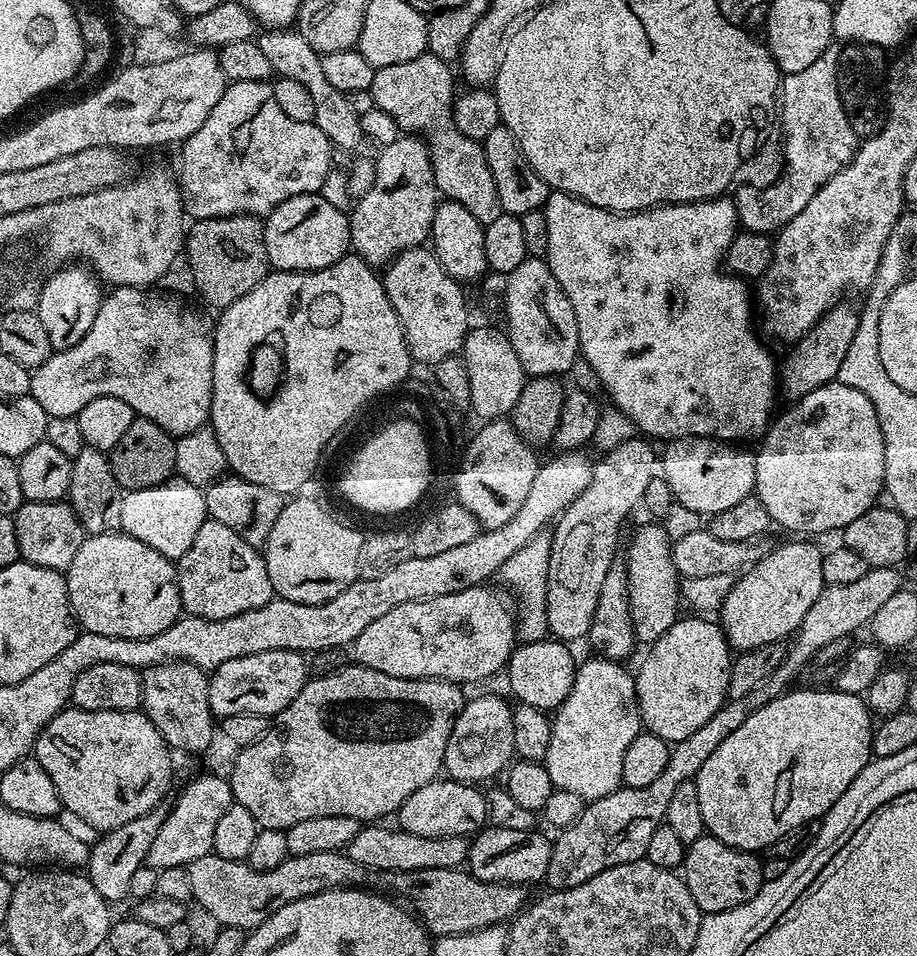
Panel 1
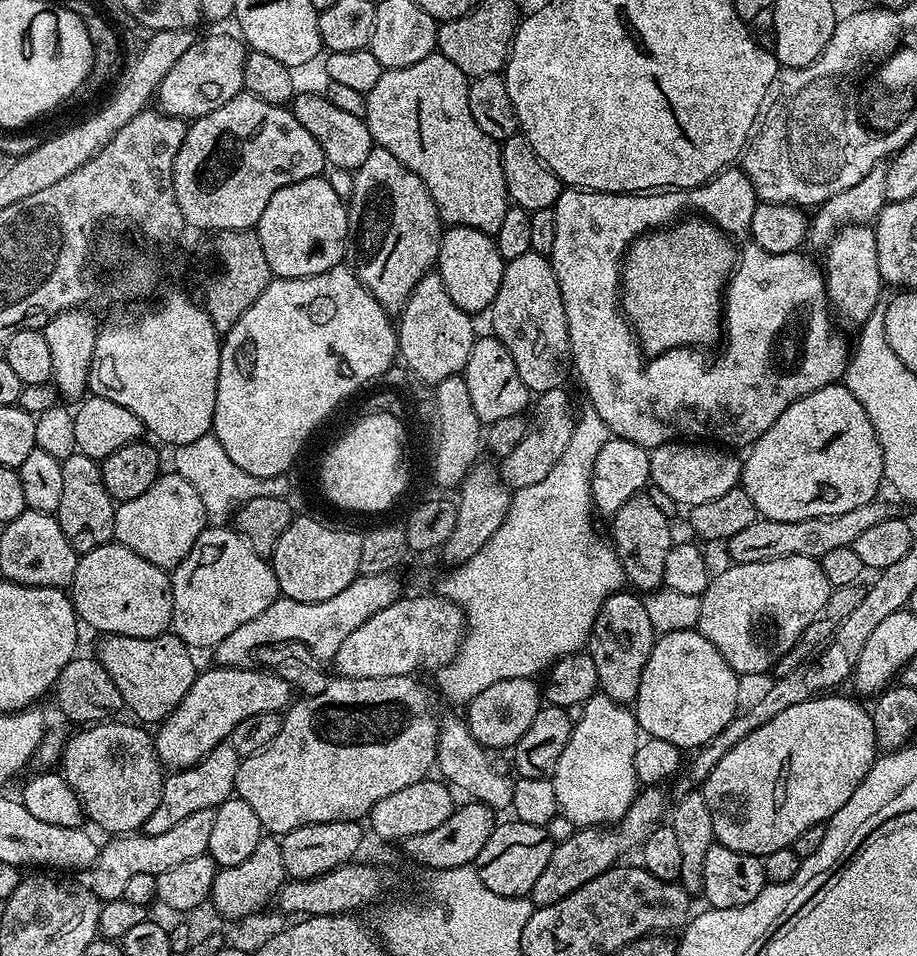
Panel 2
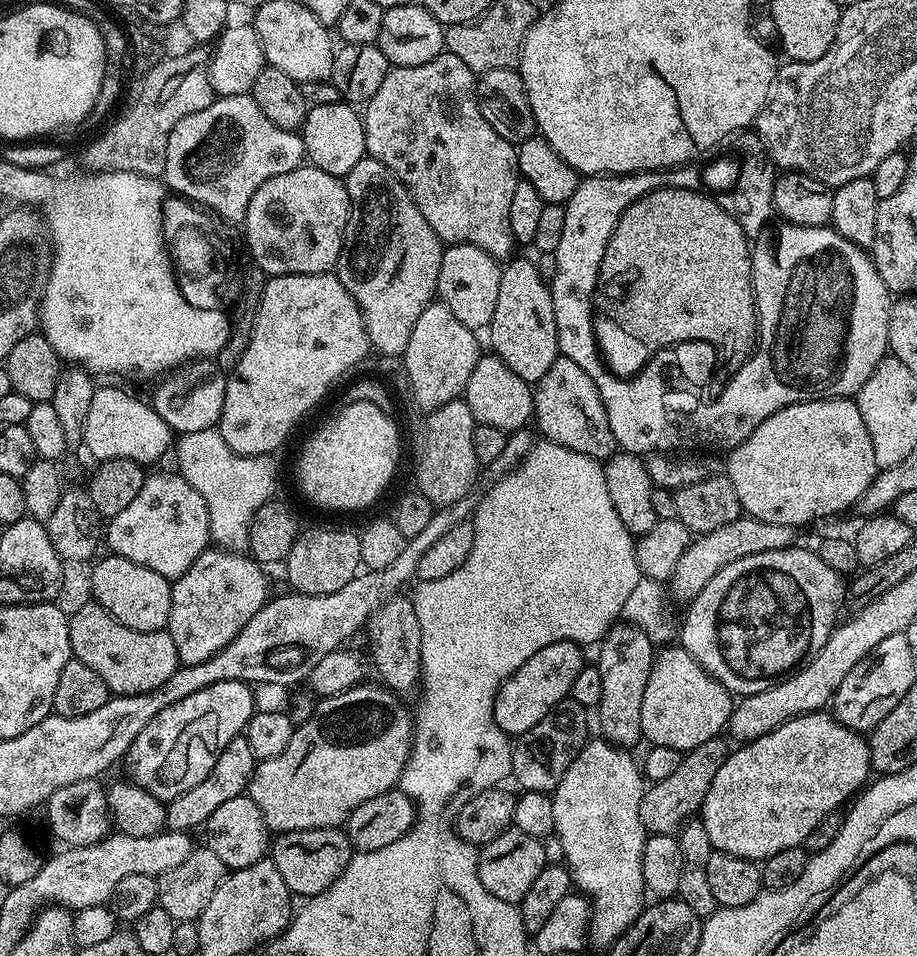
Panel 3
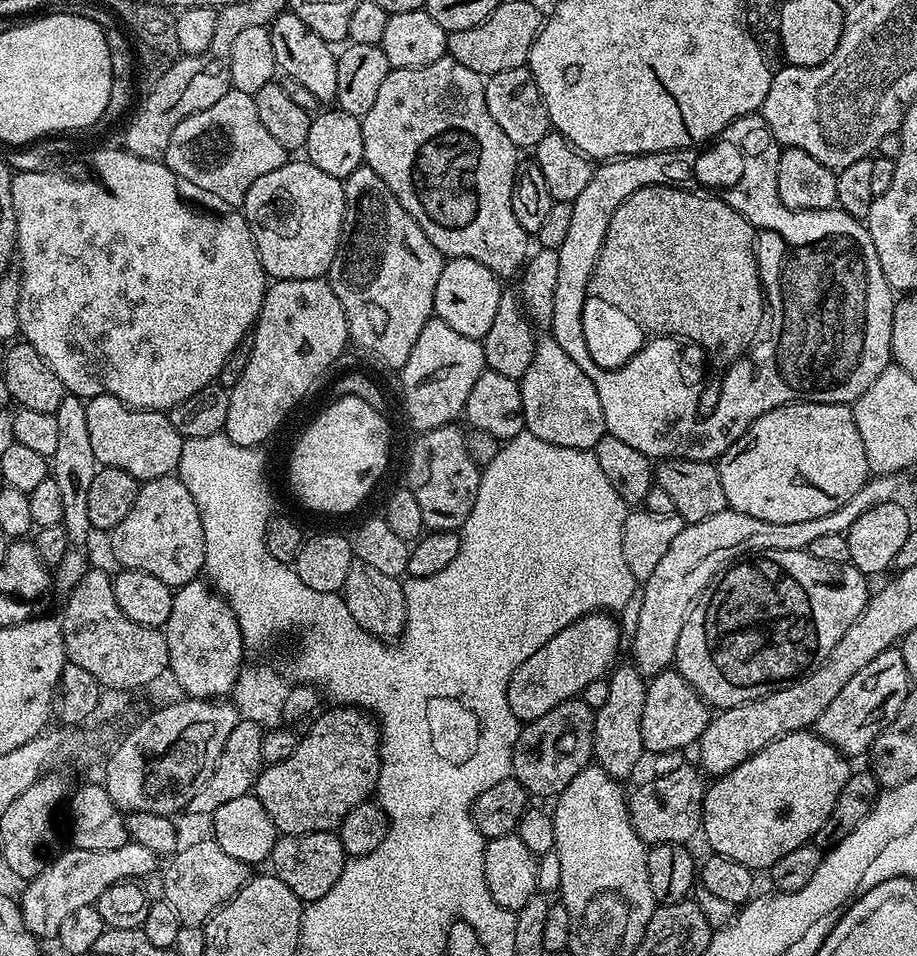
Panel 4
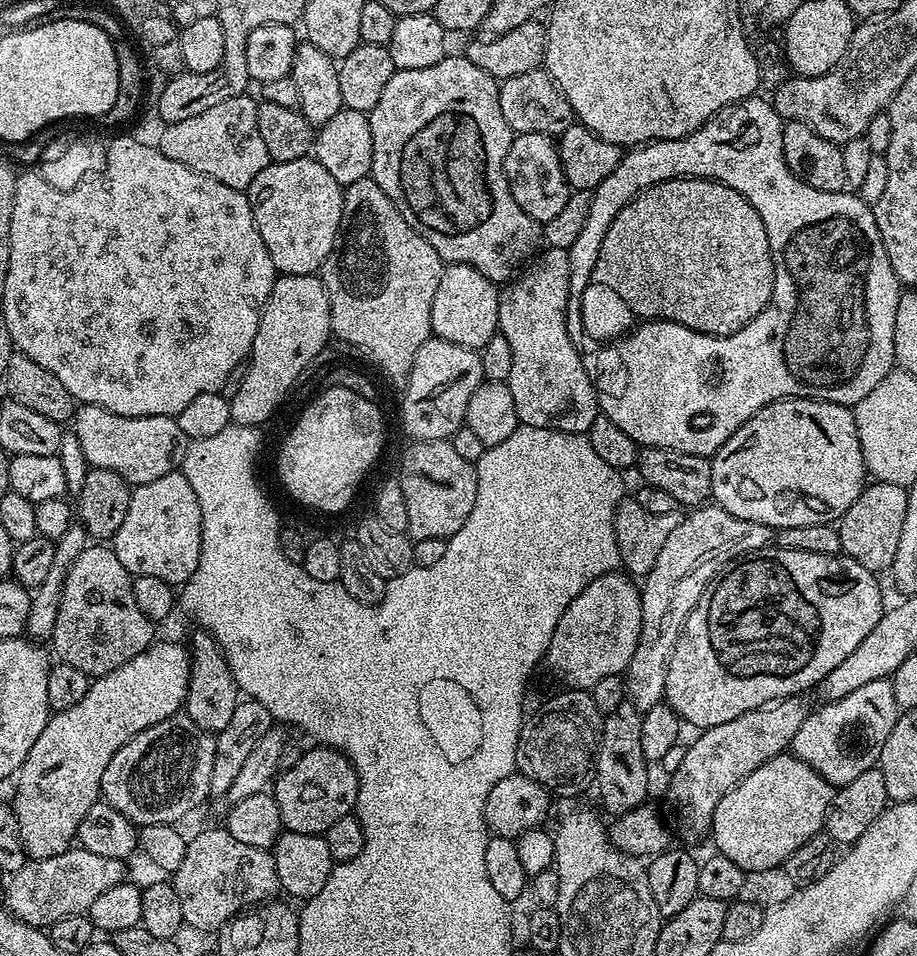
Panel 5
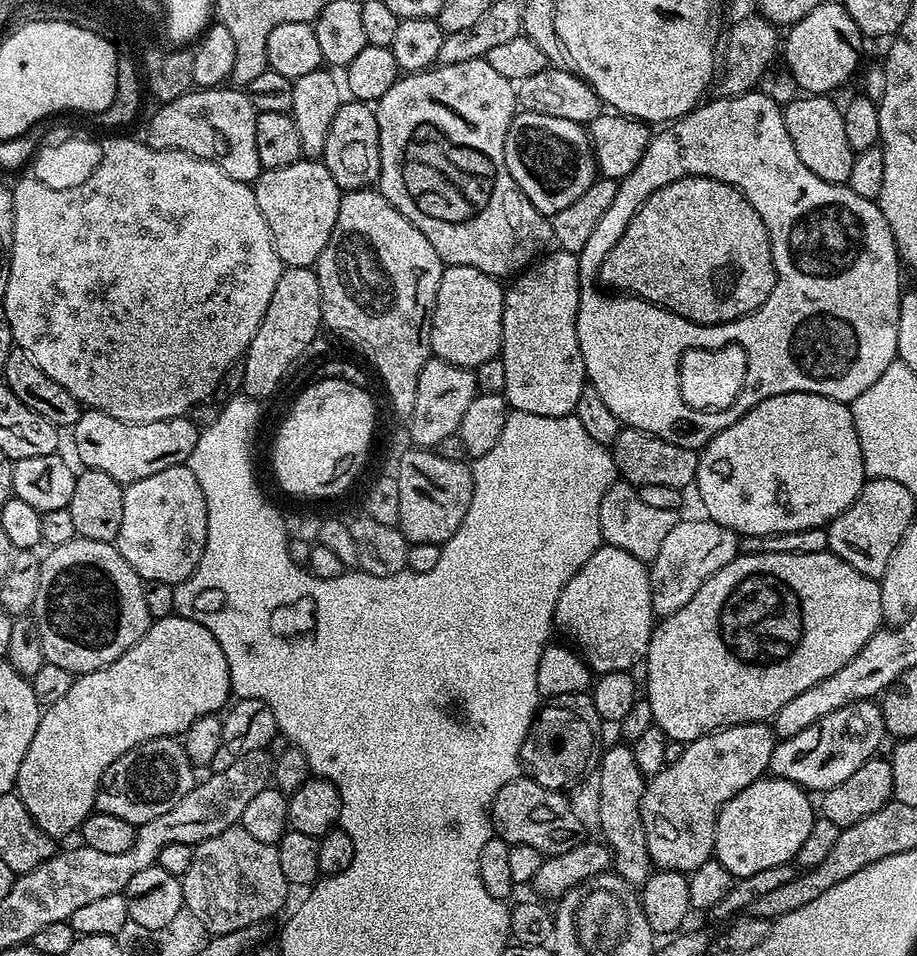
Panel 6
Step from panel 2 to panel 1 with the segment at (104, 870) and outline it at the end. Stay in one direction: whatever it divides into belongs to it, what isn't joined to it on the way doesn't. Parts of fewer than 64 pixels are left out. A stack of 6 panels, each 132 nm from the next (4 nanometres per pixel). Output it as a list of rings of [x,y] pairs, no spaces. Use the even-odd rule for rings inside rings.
[[[196,776],[184,788],[184,793],[168,808],[168,817],[158,830],[158,838],[148,851],[147,867],[154,869],[182,868],[194,858],[202,858],[212,852],[214,829],[222,814],[234,803],[232,786],[227,779],[220,776]]]

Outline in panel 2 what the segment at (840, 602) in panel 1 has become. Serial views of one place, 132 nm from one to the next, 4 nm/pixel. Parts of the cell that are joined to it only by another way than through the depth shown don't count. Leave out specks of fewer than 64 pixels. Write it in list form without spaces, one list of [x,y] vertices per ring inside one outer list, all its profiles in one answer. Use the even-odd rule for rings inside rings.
[[[648,786],[637,791],[630,810],[621,820],[611,826],[593,826],[591,828],[576,828],[575,832],[561,844],[555,845],[550,854],[550,862],[546,862],[546,870],[538,874],[538,882],[534,882],[530,899],[533,905],[553,904],[562,902],[566,894],[574,894],[578,886],[590,882],[590,878],[598,878],[598,874],[607,868],[619,865],[620,860],[631,848],[639,849],[644,840],[651,834],[653,828],[665,819],[664,791],[660,786]]]

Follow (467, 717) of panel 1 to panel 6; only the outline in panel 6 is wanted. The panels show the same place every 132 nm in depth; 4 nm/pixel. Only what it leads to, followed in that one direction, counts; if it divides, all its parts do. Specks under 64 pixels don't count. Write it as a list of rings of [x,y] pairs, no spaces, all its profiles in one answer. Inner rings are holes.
[[[601,543],[590,558],[586,558],[584,565],[562,586],[562,594],[558,594],[556,603],[555,627],[560,628],[573,640],[575,651],[584,658],[593,673],[627,672],[633,666],[645,659],[650,646],[650,638],[654,627],[654,613],[652,610],[652,591],[648,577],[649,565],[643,560],[634,558],[634,554],[626,554],[613,544]]]

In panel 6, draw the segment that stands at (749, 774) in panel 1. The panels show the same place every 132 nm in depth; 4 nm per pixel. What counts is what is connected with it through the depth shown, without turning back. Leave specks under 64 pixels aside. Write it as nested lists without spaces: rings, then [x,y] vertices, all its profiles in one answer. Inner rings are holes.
[[[765,775],[720,807],[714,859],[722,862],[733,878],[757,874],[770,866],[792,864],[817,819],[813,797],[805,789],[789,780]]]

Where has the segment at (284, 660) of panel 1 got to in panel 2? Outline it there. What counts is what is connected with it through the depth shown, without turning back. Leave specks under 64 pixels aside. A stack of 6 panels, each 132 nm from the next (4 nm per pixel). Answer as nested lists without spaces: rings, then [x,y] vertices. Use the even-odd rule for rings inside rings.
[[[211,667],[206,669],[205,672],[203,669],[197,675],[195,682],[186,694],[186,698],[182,698],[179,706],[155,729],[156,754],[165,769],[179,770],[194,766],[206,754],[210,754],[210,750],[214,750],[220,744],[225,743],[231,737],[234,726],[238,726],[238,722],[242,722],[245,718],[250,718],[250,714],[280,712],[289,707],[288,695],[293,695],[294,689],[281,676],[275,676],[273,672],[265,672],[259,668]]]

